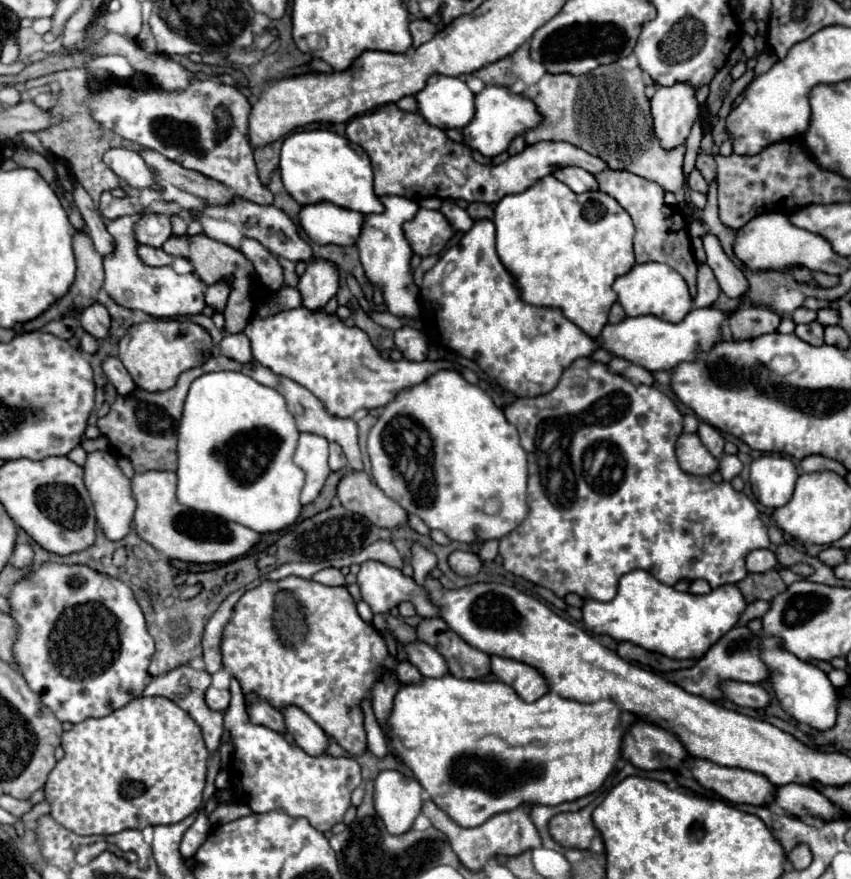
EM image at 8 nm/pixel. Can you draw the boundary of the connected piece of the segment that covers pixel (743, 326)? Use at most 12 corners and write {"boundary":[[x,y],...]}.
{"boundary":[[746,307],[732,313],[732,337],[750,341],[778,331],[772,309]]}

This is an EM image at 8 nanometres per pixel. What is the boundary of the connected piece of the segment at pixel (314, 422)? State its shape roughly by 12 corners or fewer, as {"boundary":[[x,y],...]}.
{"boundary":[[258,361],[242,373],[286,399],[298,431],[338,443],[352,469],[362,467],[354,419]]}

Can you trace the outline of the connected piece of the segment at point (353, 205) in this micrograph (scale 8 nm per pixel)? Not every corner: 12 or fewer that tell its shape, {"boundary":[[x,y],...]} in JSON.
{"boundary":[[332,131],[284,139],[280,175],[300,205],[382,213],[360,145]]}

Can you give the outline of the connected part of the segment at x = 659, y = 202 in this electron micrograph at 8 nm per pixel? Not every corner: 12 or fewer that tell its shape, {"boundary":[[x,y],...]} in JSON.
{"boundary":[[628,171],[596,175],[636,227],[636,263],[674,267],[696,295],[688,223],[660,185]]}

